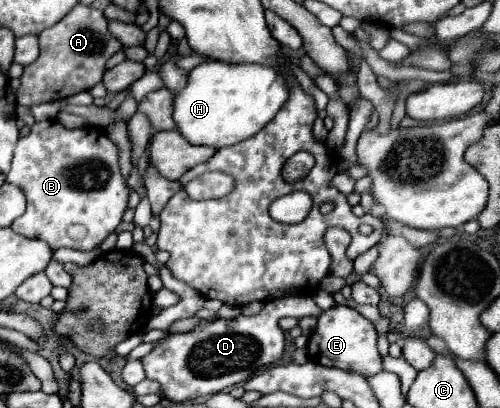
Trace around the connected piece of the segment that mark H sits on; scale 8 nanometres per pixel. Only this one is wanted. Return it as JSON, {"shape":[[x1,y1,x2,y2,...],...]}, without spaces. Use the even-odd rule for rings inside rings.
{"shape":[[208,61,194,67,188,73,188,81,182,91,174,91,174,121,180,135,192,145,206,145,220,149,222,145,236,145,256,135,286,103,288,87,284,79,264,65,230,65,220,61]]}

